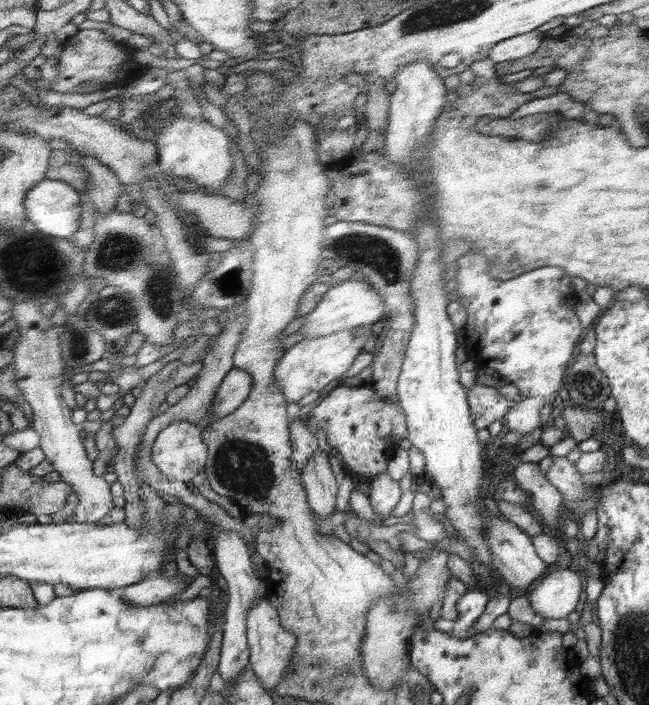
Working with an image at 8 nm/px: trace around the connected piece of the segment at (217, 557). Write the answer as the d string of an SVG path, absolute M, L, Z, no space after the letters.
M212 529L211 538L207 539L215 562L216 573L226 580L228 603L224 607L222 626L221 654L217 671L222 675L225 687L230 687L232 681L249 666L250 648L247 641L247 614L257 598L265 598L265 579L256 577L255 569L250 559L250 550L239 532L233 530Z

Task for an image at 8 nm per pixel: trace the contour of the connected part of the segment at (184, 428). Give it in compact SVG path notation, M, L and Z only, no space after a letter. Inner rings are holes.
M174 421L163 428L150 448L152 462L171 481L180 481L189 484L196 476L206 470L207 444L203 441L202 429L191 421Z

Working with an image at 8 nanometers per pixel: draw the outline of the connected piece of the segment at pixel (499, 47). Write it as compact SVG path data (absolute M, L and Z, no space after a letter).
M534 30L520 36L503 40L492 47L489 59L495 63L499 63L528 56L541 45L544 37L545 34Z

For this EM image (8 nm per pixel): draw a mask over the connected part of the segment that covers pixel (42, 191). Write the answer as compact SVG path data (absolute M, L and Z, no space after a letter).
M45 179L30 189L24 197L24 208L26 208L28 225L38 232L58 236L58 238L70 238L78 231L80 225L80 194L67 182Z

